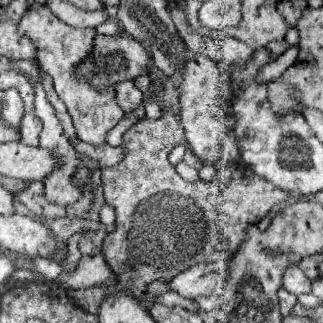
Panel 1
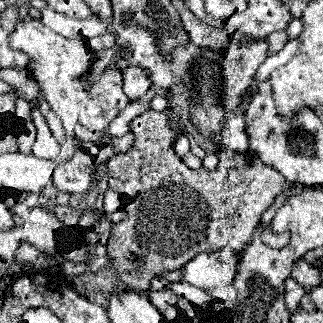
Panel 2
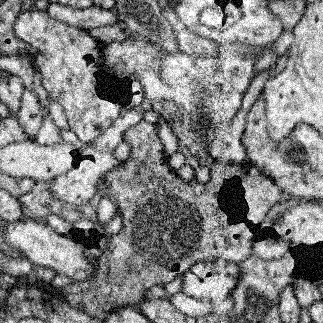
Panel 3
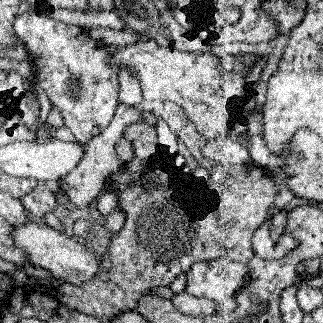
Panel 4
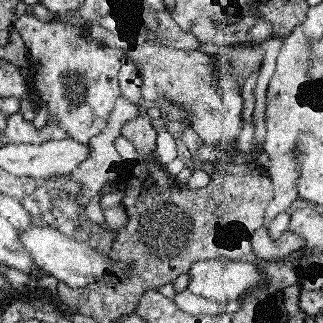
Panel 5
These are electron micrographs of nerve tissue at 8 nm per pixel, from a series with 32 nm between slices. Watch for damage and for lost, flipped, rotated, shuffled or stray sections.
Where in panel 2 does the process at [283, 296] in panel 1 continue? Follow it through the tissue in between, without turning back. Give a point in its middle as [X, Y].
[293, 298]

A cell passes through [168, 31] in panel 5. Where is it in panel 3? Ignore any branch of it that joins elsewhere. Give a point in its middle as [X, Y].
[194, 45]

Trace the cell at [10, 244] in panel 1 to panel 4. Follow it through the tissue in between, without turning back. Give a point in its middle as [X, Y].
[55, 252]

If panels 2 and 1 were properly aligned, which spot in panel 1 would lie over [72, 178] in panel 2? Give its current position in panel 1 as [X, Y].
[66, 189]

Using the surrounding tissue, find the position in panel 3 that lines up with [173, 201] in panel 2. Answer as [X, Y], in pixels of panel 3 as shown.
[167, 212]

